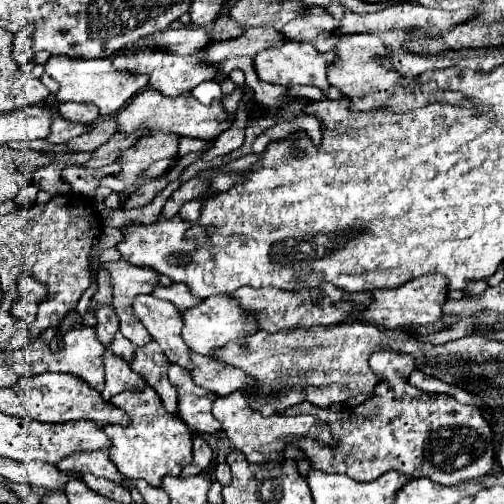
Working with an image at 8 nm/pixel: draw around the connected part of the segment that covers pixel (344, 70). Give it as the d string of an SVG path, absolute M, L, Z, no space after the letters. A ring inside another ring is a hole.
M340 35L340 43L334 49L336 61L328 69L328 81L332 87L338 87L350 101L354 101L354 109L370 111L370 109L392 109L406 111L406 87L400 87L396 79L400 77L394 71L388 71L374 55L384 55L384 43L374 35ZM350 91L350 93L348 93ZM356 91L364 91L356 93Z

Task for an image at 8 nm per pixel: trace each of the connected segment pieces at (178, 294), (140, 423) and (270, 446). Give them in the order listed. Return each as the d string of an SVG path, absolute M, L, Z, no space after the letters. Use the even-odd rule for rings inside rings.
M172 283L172 285L168 285L168 287L158 285L152 295L158 297L158 299L170 301L170 303L176 305L180 311L186 311L186 309L190 309L190 307L194 307L194 305L200 303L198 297L192 297L192 295L190 295L190 289L188 289L184 283Z
M146 385L144 389L124 391L110 401L118 409L126 411L130 425L104 425L102 431L110 437L112 447L108 449L110 459L122 475L128 479L144 479L154 487L160 487L164 475L180 475L192 457L192 433L178 415L168 413L158 397L158 393Z
M234 391L230 395L218 396L212 405L213 416L222 423L222 431L234 445L234 449L246 453L246 457L252 463L270 463L270 461L284 461L284 450L291 445L294 437L310 437L318 439L322 443L332 443L332 435L326 427L326 423L318 421L316 417L308 415L298 415L298 417L282 417L282 415L270 415L262 417L260 411L252 409L244 397L244 393ZM291 441L291 442L290 442Z

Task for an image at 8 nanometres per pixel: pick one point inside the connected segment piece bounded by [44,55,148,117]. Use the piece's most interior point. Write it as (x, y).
(81, 81)

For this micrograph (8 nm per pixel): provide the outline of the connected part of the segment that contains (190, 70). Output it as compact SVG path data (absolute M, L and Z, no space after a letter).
M166 55L166 59L168 59L166 65L156 67L148 73L150 79L154 77L150 81L150 87L164 95L182 95L182 93L192 91L196 85L218 77L218 69L202 63L200 57L170 57L170 55Z

